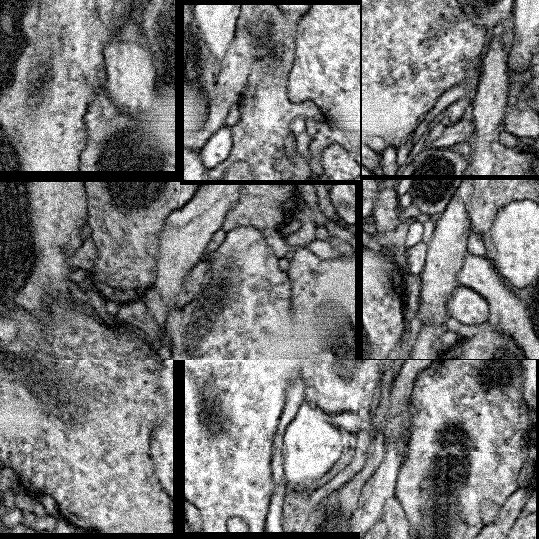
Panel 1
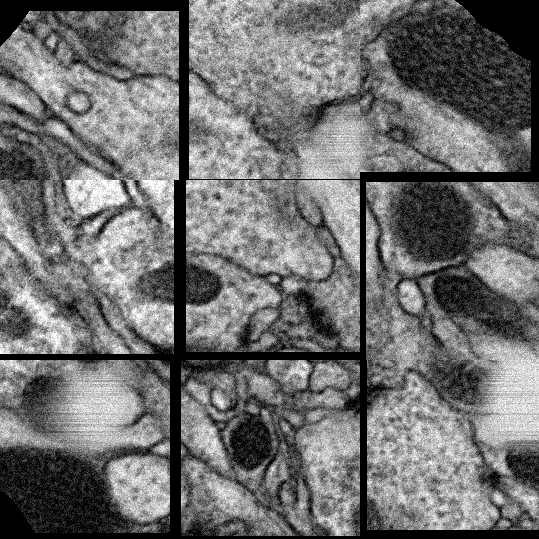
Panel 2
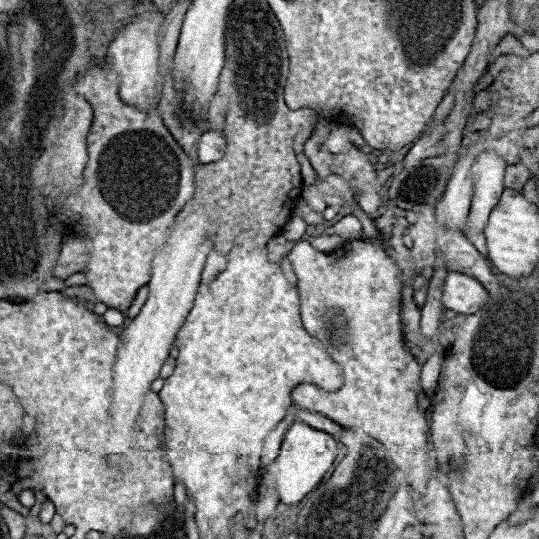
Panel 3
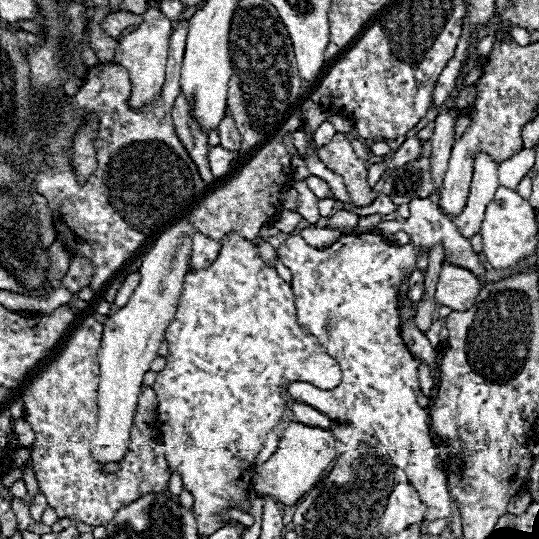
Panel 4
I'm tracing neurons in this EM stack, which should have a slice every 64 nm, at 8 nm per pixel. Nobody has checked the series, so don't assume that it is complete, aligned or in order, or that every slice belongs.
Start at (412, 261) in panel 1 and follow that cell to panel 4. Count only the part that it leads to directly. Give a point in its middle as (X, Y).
(427, 227)

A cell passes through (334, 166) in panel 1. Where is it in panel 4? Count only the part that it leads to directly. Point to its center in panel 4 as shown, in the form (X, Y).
(302, 139)

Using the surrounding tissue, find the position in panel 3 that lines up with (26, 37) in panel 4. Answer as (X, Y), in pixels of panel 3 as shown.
(19, 30)

